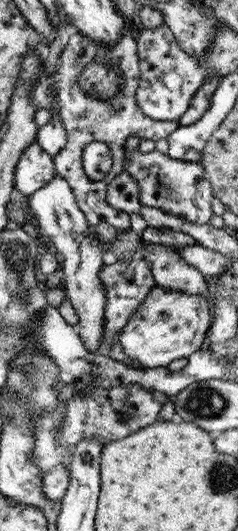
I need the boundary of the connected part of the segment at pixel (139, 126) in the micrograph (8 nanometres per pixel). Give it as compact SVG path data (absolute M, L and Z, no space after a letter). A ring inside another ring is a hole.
M125 29L118 42L114 42L114 46L102 46L78 32L70 36L68 44L62 50L56 62L59 66L55 73L49 74L46 71L44 57L40 61L42 61L42 70L38 70L40 74L30 94L32 103L37 110L48 109L56 102L60 106L60 118L68 134L66 146L53 157L55 172L70 186L88 225L95 228L100 222L105 222L118 232L131 229L129 215L105 202L107 186L123 172L126 139L131 134L135 134L141 140L150 139L156 142L166 138L177 126L173 121L157 121L148 118L138 108L136 89L140 81L140 70L137 40ZM90 142L107 144L113 157L110 171L99 182L89 180L82 168L84 146Z

